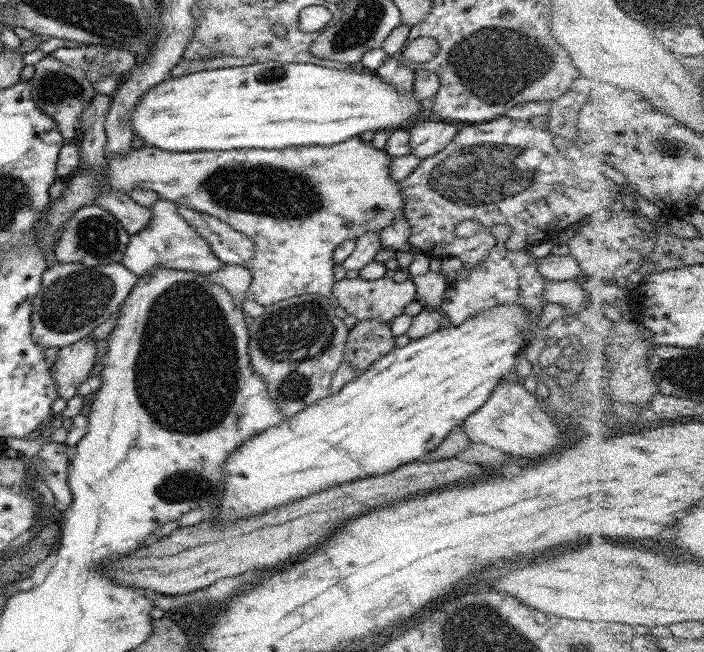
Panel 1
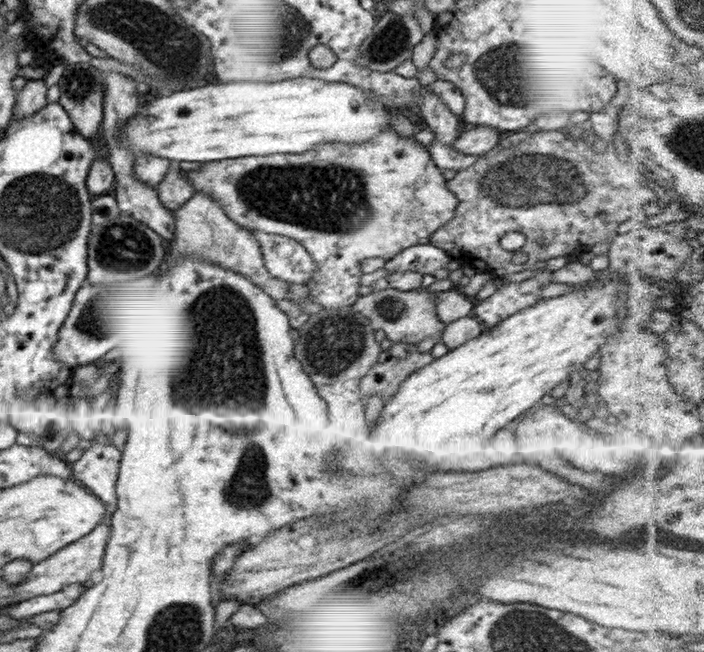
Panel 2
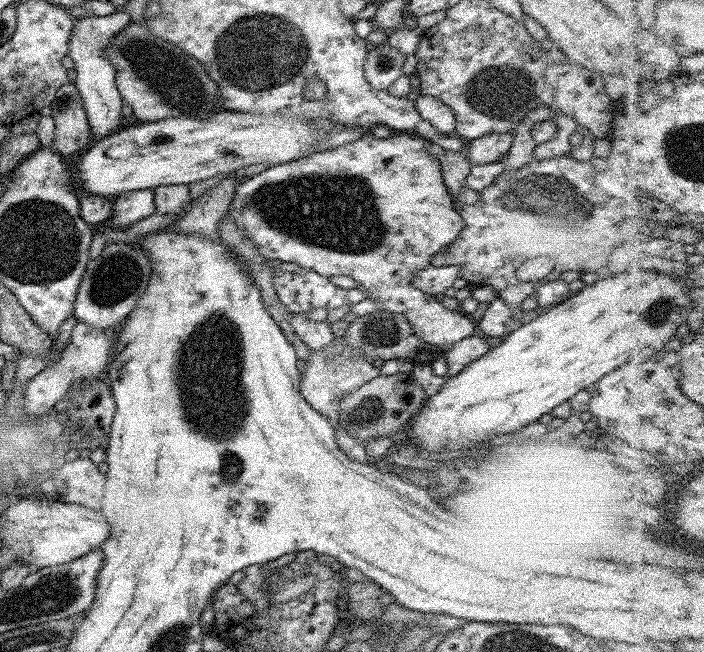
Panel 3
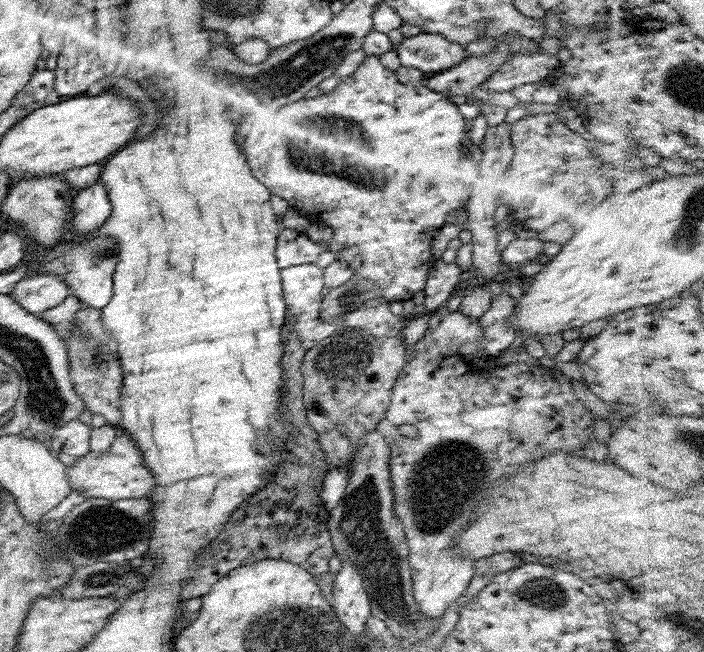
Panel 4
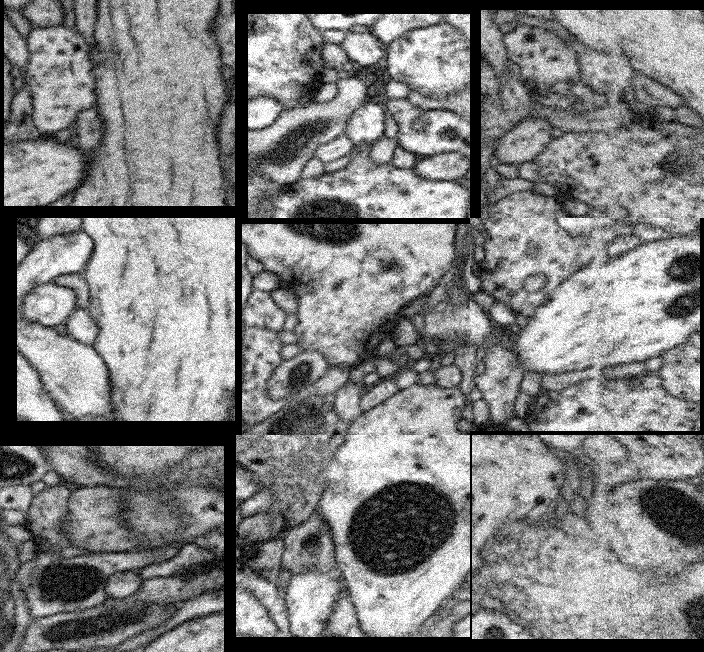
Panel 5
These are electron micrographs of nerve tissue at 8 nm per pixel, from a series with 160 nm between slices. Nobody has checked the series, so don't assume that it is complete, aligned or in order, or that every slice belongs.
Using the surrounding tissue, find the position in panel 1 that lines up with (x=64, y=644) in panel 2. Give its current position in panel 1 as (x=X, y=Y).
(x=9, y=635)

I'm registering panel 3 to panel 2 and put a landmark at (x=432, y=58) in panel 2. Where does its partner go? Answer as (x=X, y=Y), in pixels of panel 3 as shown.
(x=428, y=76)

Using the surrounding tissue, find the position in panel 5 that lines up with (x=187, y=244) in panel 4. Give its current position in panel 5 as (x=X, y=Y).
(x=170, y=279)

